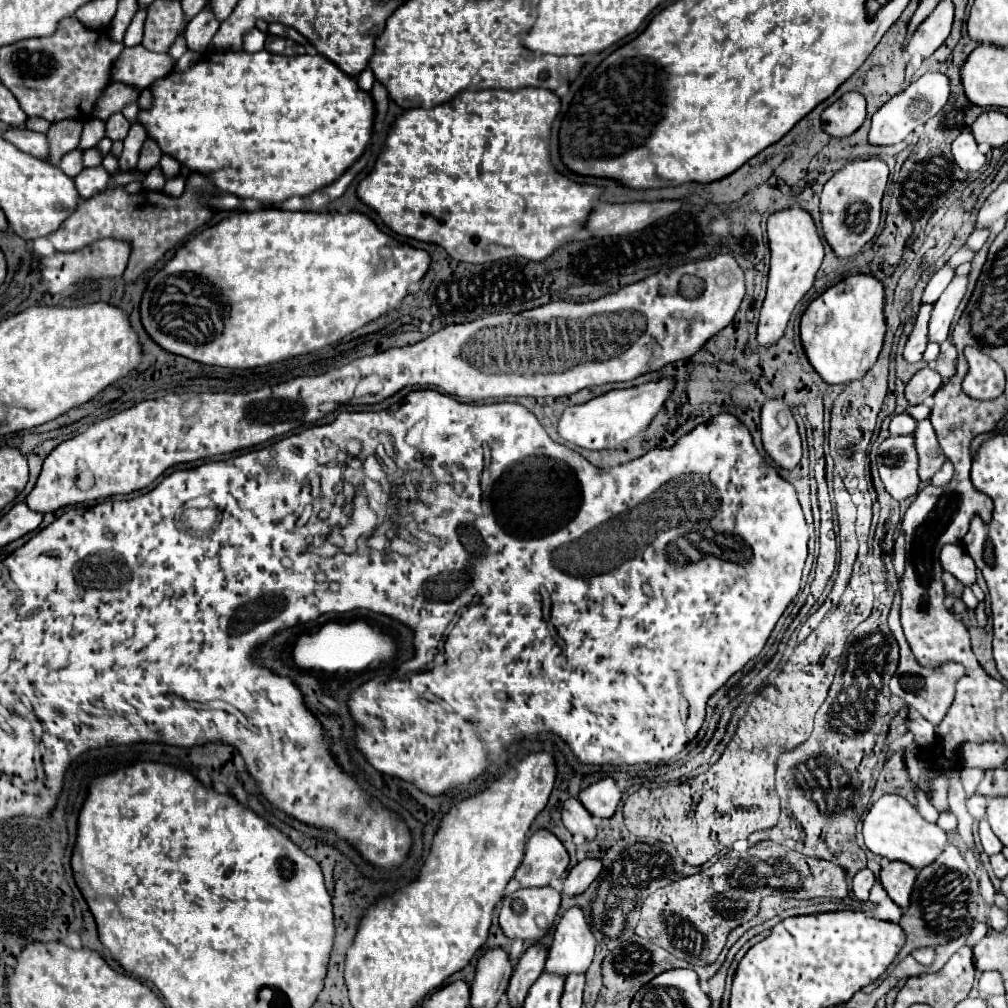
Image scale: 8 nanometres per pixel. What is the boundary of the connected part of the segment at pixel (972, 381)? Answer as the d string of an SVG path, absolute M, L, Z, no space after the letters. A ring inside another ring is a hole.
M968 347L964 353L970 365L970 371L962 383L964 393L968 393L974 399L994 399L1002 395L1004 391L1002 367L976 347Z

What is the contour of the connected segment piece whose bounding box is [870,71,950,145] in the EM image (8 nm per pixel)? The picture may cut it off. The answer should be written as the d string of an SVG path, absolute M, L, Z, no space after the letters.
M924 73L916 83L910 83L906 91L894 95L874 117L870 129L872 145L894 145L906 139L918 125L924 125L930 117L934 117L950 97L950 79L944 73Z

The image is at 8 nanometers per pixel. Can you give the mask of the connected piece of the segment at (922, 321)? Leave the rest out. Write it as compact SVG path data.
M924 303L920 307L920 315L916 319L916 325L914 325L914 331L912 335L908 337L908 343L904 347L904 359L908 363L916 363L922 359L924 351L926 351L926 345L928 345L928 323L930 323L930 311L932 311L932 303Z

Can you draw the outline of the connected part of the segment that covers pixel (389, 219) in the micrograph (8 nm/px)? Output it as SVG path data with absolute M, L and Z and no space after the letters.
M526 87L526 89L518 89L518 91L504 91L504 89L464 91L464 93L456 95L454 99L450 99L448 103L436 105L432 109L408 109L400 117L396 117L396 121L392 123L392 127L388 131L388 139L384 143L384 149L380 151L372 171L360 181L356 195L364 205L374 209L378 213L378 217L384 221L384 225L388 225L394 233L410 237L410 239L440 245L456 261L490 263L490 261L502 259L502 257L524 257L530 261L546 259L550 253L554 253L554 249L566 245L582 231L582 227L590 215L592 203L596 203L602 193L600 187L580 185L576 181L570 181L564 175L558 175L554 171L554 167L550 165L550 159L548 159L550 125L556 119L558 111L560 111L560 99L552 91L538 89L538 87Z

